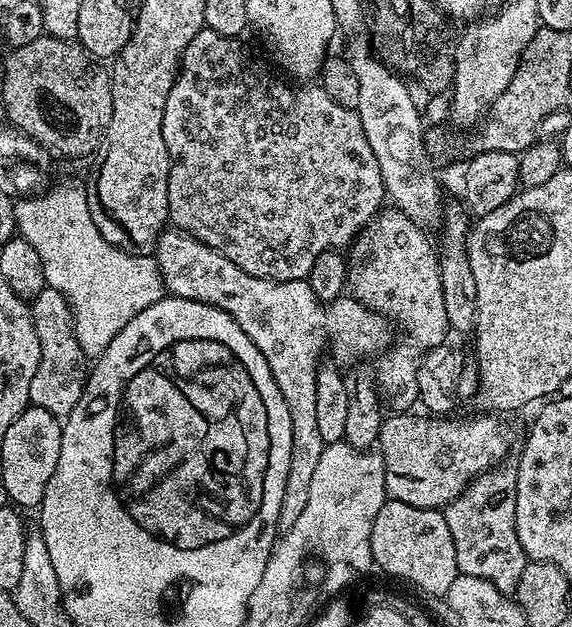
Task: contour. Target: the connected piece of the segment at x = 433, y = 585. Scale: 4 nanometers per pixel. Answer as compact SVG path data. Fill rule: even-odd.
M390 498L382 505L376 522L372 522L370 545L374 563L390 576L399 576L415 584L430 596L445 597L448 586L458 577L456 546L452 546L452 534L448 534L445 515L436 508L417 508L408 502Z

